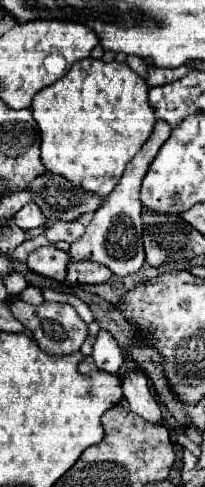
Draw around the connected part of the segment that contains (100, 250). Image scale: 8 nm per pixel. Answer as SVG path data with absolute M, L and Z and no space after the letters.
M158 120L150 138L144 142L144 146L136 152L136 156L126 164L126 170L112 190L110 196L104 198L102 206L94 212L92 222L86 226L84 236L80 236L76 242L70 244L68 256L70 262L90 260L108 266L118 276L136 274L144 264L144 250L142 250L142 204L140 204L140 180L144 178L144 172L148 170L148 164L156 156L160 144L170 136L172 128L168 122Z

